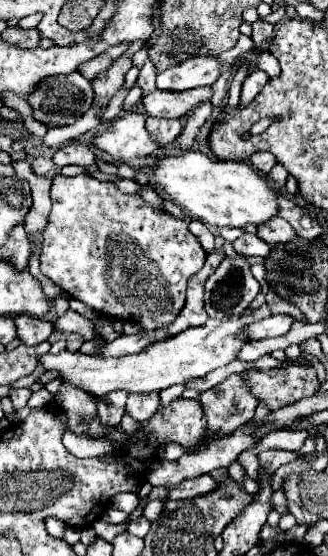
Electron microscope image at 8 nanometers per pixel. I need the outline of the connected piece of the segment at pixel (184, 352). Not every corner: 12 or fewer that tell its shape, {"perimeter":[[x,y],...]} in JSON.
{"perimeter":[[268,306],[210,318],[138,354],[38,364],[104,396],[156,392],[232,362]]}

